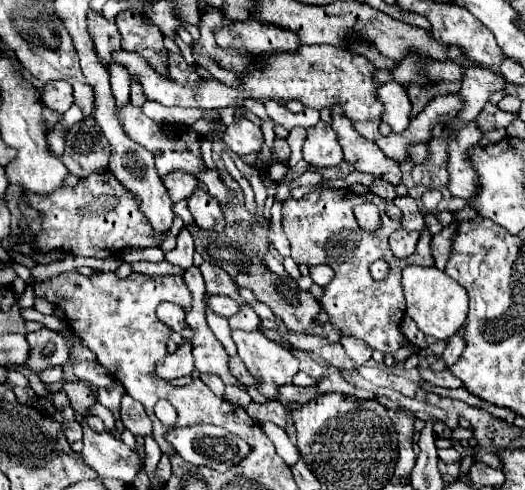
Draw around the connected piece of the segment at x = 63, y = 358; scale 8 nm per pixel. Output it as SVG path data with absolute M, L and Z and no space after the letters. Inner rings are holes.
M41 327L39 331L29 333L27 341L31 345L27 365L33 371L41 371L49 365L65 365L69 359L69 347L67 347L63 335L53 329Z

